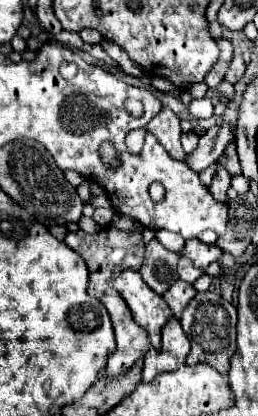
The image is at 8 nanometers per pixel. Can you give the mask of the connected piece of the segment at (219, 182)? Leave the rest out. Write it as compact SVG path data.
M217 163L217 171L215 171L215 175L213 175L213 183L209 185L209 189L211 189L219 199L223 199L223 203L227 201L229 183L231 183L231 175L227 173L227 169L223 169L221 163Z

